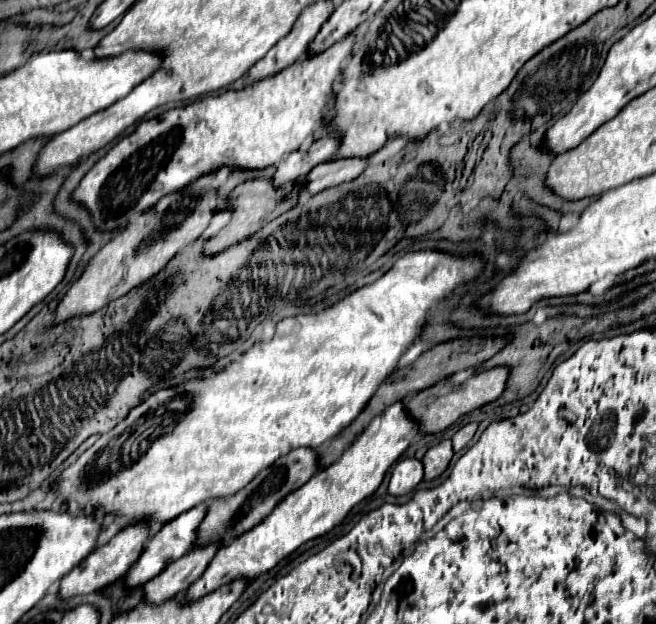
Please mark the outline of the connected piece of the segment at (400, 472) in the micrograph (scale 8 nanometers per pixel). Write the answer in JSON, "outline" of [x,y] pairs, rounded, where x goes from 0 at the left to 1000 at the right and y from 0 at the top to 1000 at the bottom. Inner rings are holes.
{"outline":[[[633,734],[608,737],[596,756],[596,772],[590,782],[590,792],[596,795],[614,795],[633,785],[633,779],[645,769],[645,744]]]}

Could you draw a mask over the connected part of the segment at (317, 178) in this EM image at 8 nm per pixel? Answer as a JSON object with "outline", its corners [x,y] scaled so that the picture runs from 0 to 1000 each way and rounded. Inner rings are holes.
{"outline":[[[532,253],[532,256],[511,256],[511,260],[492,260],[486,266],[480,266],[474,272],[474,279],[468,279],[462,285],[465,292],[465,308],[471,314],[480,314],[498,301],[508,301],[508,298],[517,298],[523,292],[532,292],[538,285],[544,285],[556,266],[566,260],[566,253],[556,253],[556,256],[541,256],[541,253]]]}

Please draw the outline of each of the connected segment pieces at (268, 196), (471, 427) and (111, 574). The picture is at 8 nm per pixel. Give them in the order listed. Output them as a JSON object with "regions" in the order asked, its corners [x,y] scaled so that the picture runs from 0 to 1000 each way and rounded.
{"regions":[[[[398,285],[398,288],[380,288],[364,295],[352,311],[349,311],[349,327],[340,337],[352,340],[352,353],[343,365],[337,365],[325,381],[319,381],[309,394],[309,407],[316,410],[331,410],[340,401],[346,401],[355,391],[364,391],[370,385],[377,385],[380,378],[386,378],[395,365],[401,365],[404,359],[410,359],[413,353],[419,353],[422,346],[428,346],[431,340],[438,340],[444,333],[444,327],[450,327],[456,317],[456,292],[450,292],[447,298],[434,298],[431,304],[419,304],[413,298],[413,285]]],[[[724,676],[712,679],[709,686],[703,686],[703,689],[691,699],[691,705],[688,705],[688,712],[691,712],[691,724],[703,724],[703,721],[718,708],[724,689],[727,689],[727,679],[724,679]]],[[[194,843],[191,849],[184,849],[181,856],[175,856],[160,875],[142,881],[120,907],[114,907],[93,933],[90,933],[90,958],[93,962],[108,962],[114,955],[123,952],[136,952],[145,946],[157,946],[166,936],[178,933],[181,926],[188,926],[194,920],[194,913],[209,901],[209,894],[215,891],[218,881],[218,869],[224,862],[227,843]]]]}

